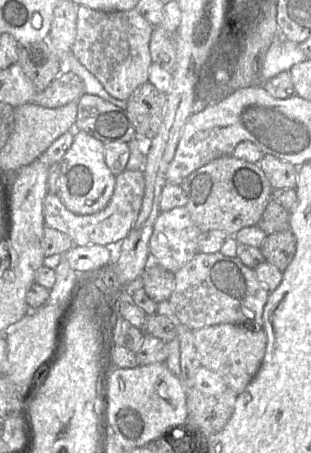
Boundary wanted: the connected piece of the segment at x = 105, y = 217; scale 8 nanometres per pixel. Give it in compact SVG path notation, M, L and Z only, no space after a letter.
M125 169L116 176L113 195L107 206L91 215L77 215L69 211L56 194L47 193L43 204L44 224L68 235L75 246L101 245L117 247L136 222L144 196L145 179L142 170Z

